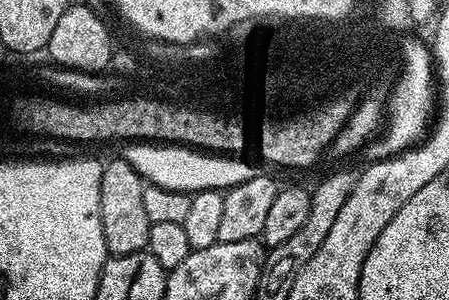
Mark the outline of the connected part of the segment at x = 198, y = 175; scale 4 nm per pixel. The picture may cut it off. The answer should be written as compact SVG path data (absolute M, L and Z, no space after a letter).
M133 142L125 148L125 152L121 154L122 159L126 160L146 183L169 190L194 192L215 189L223 192L260 176L263 172L262 168L241 159L241 156L212 154L182 145Z

